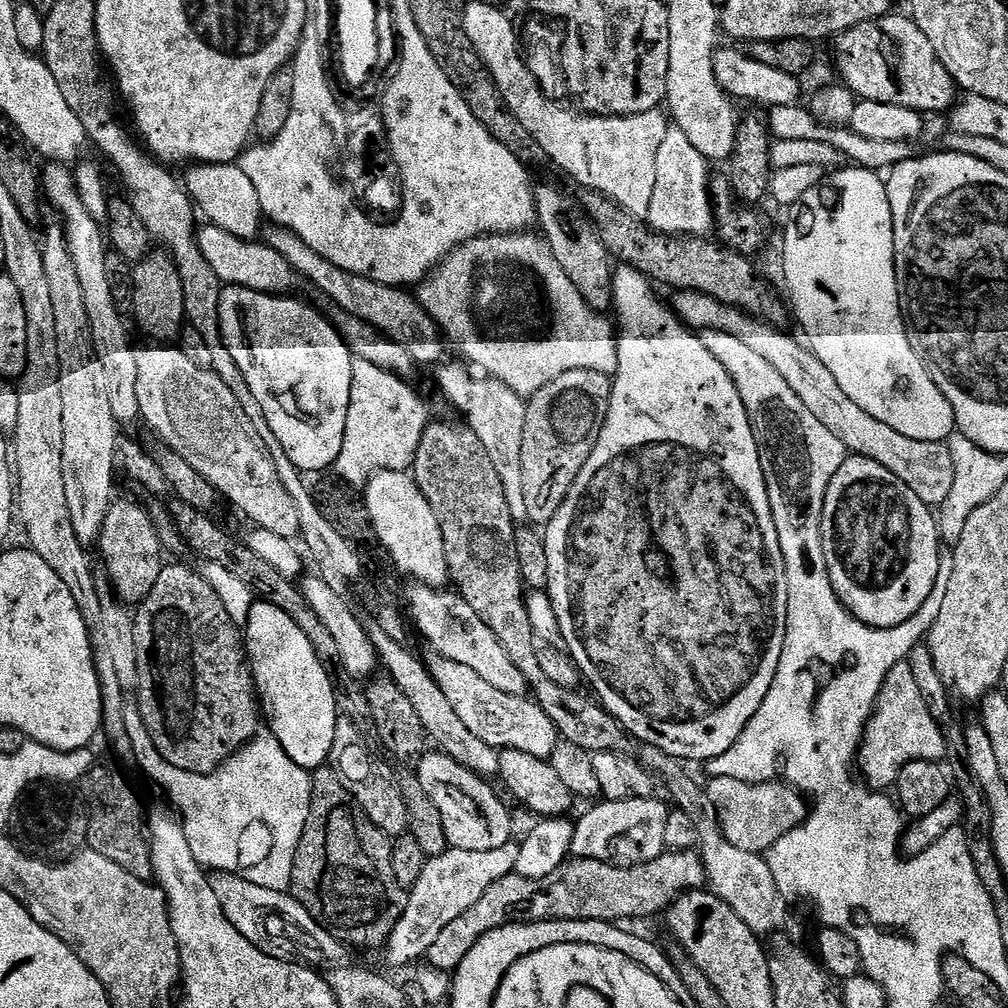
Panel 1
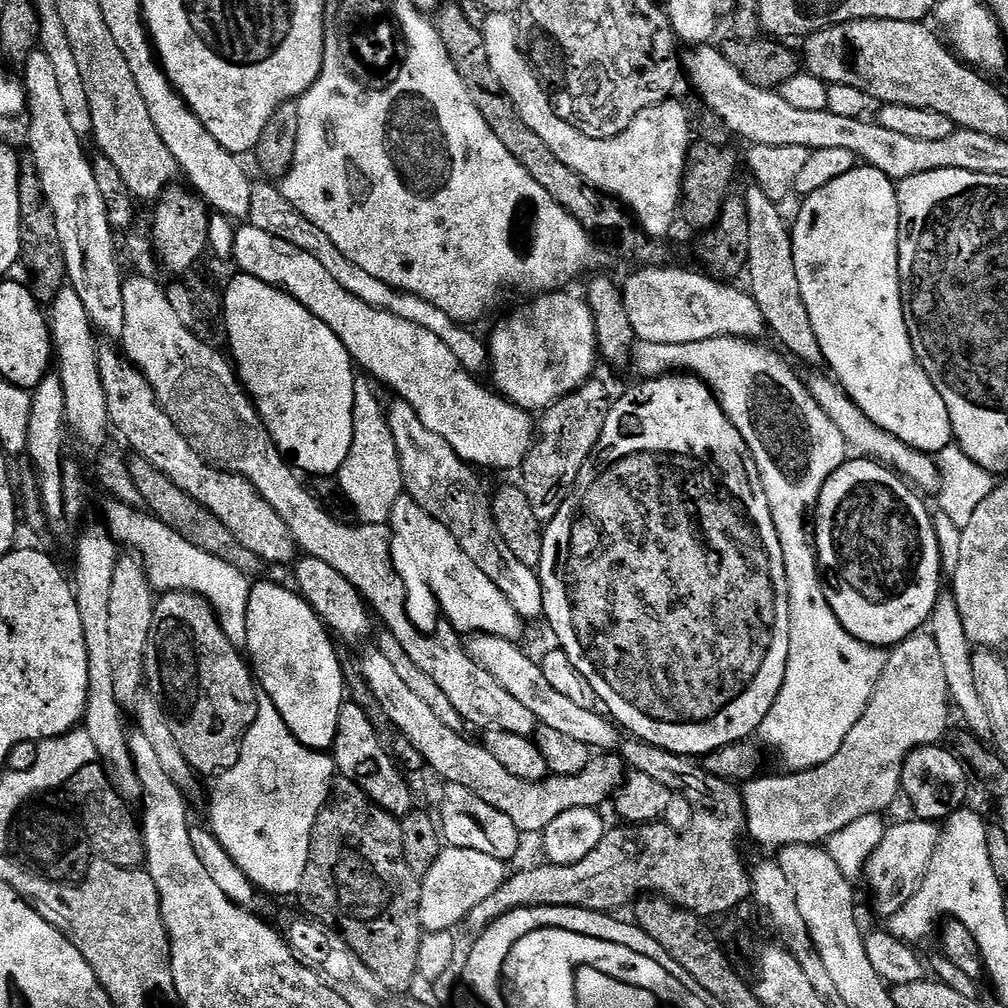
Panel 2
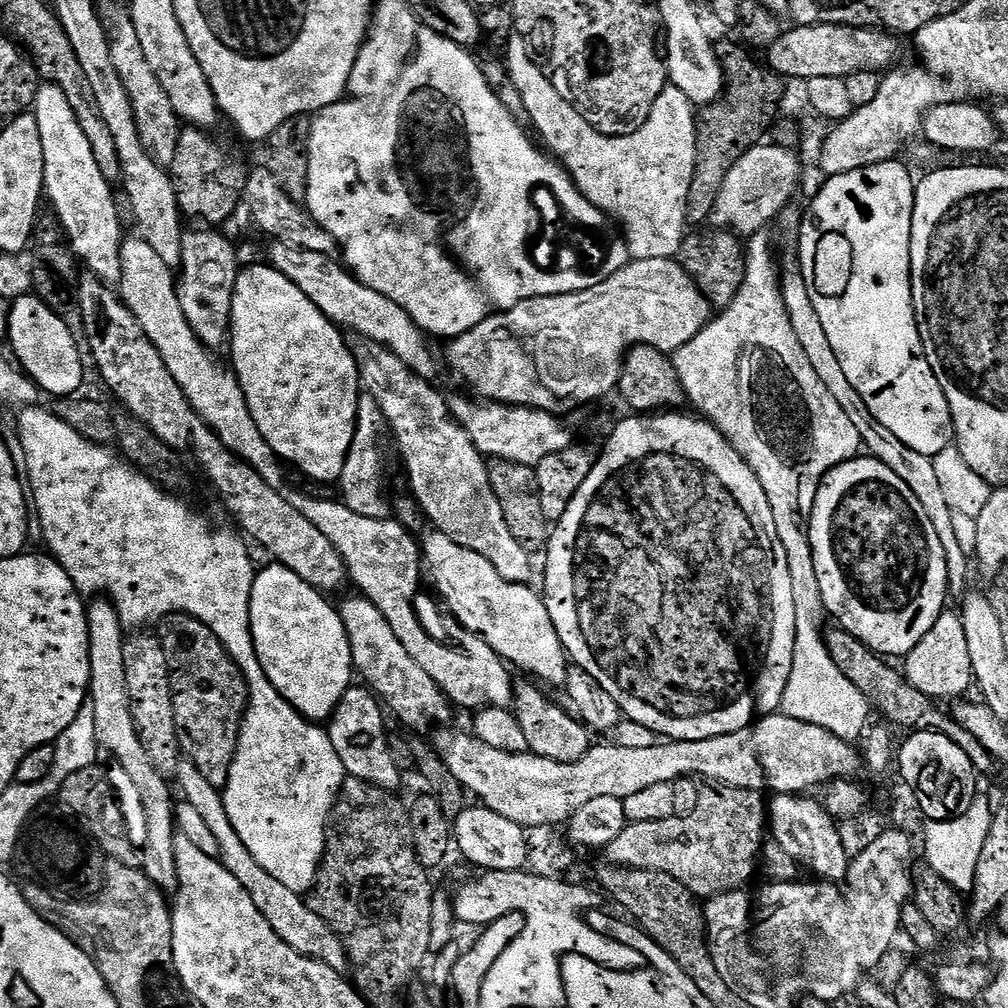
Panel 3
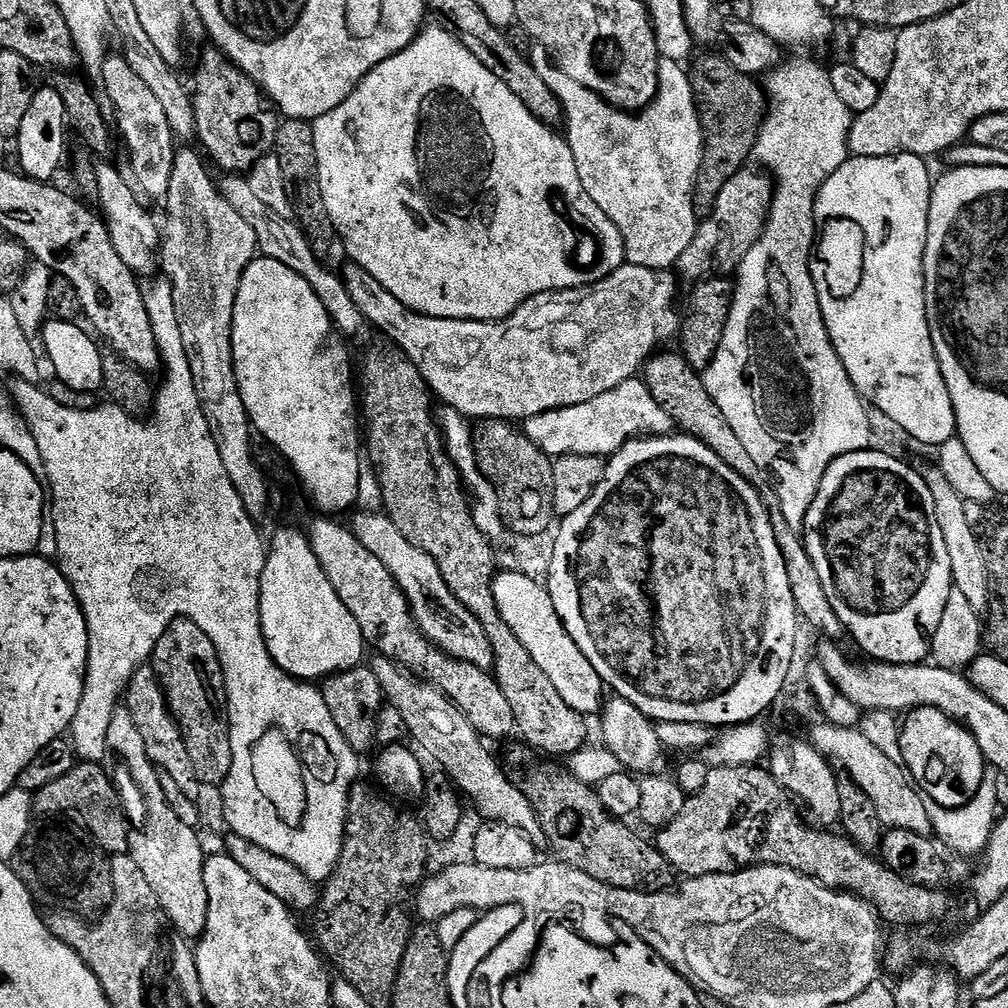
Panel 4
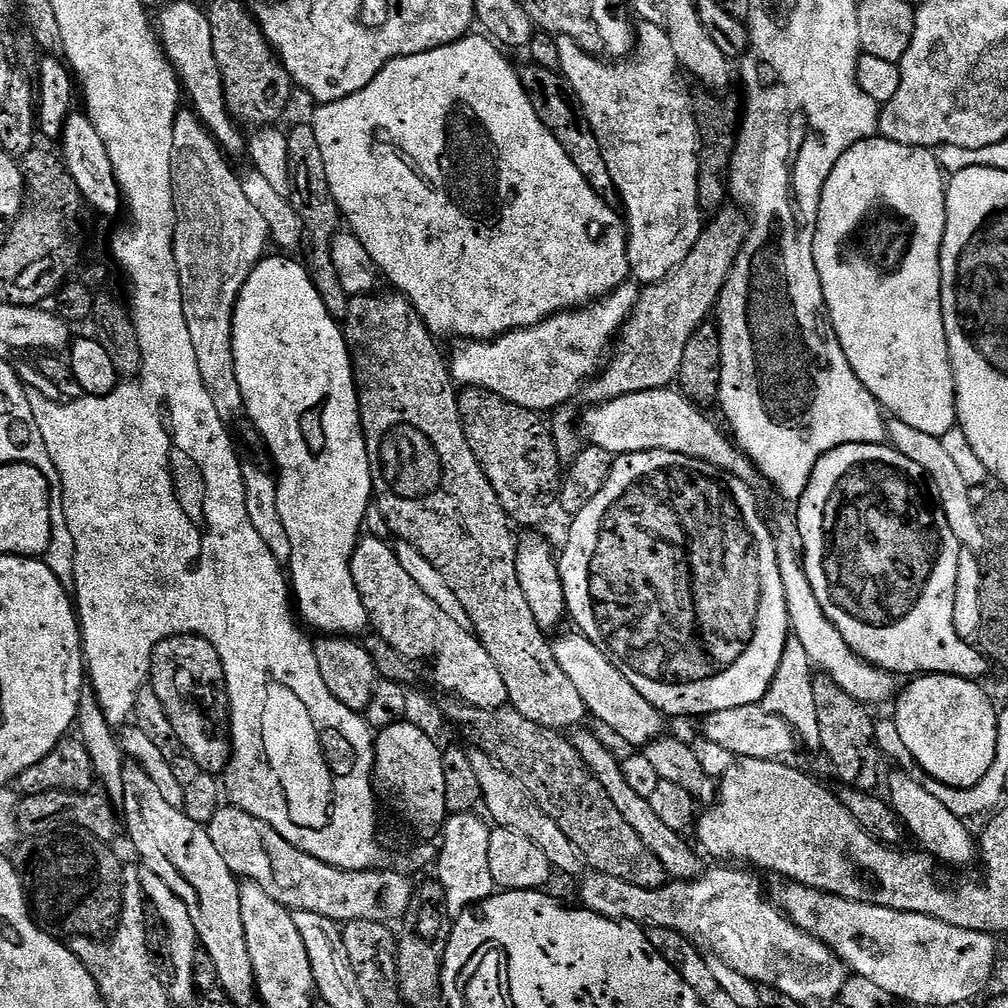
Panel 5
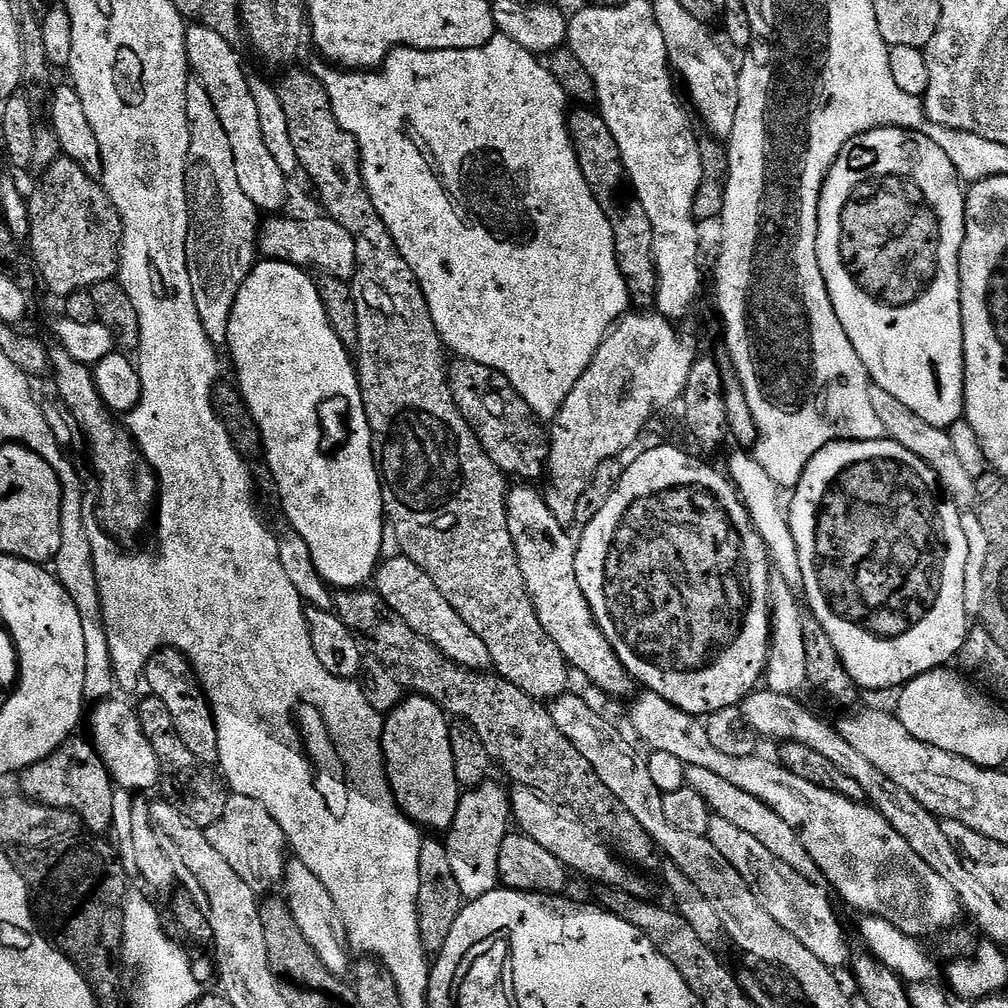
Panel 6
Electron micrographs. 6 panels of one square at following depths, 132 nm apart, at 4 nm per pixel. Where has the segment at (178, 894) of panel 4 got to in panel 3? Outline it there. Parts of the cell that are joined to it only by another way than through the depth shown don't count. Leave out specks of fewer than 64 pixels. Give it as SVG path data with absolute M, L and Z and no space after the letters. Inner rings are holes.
M96 598L87 605L88 614L88 661L90 662L90 678L88 679L88 700L94 710L94 734L101 749L109 752L120 763L122 771L128 775L130 783L136 787L140 795L140 804L144 807L144 844L142 843L142 870L161 890L175 889L176 882L176 814L174 799L169 781L154 770L146 750L142 750L142 742L138 738L138 730L134 726L134 718L130 714L130 694L126 691L126 662L124 661L124 642L126 629L118 618L116 607L107 598Z

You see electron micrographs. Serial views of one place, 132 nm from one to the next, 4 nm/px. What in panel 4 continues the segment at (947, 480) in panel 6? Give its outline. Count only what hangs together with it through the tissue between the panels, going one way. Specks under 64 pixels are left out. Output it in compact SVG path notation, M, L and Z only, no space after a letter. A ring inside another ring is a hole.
M939 466L923 469L922 475L930 494L934 498L934 514L938 518L938 527L942 529L942 538L946 538L946 554L950 554L950 570L955 588L962 590L966 602L974 606L976 613L984 614L988 610L988 599L992 597L988 589L988 558L982 547L982 540L976 537L977 529L967 522L964 514L965 501L942 474Z

